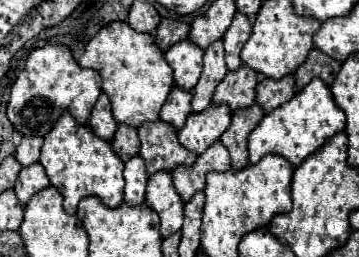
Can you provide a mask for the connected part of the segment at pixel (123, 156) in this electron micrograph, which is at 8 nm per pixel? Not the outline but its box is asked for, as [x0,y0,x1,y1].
[113,125,139,163]

